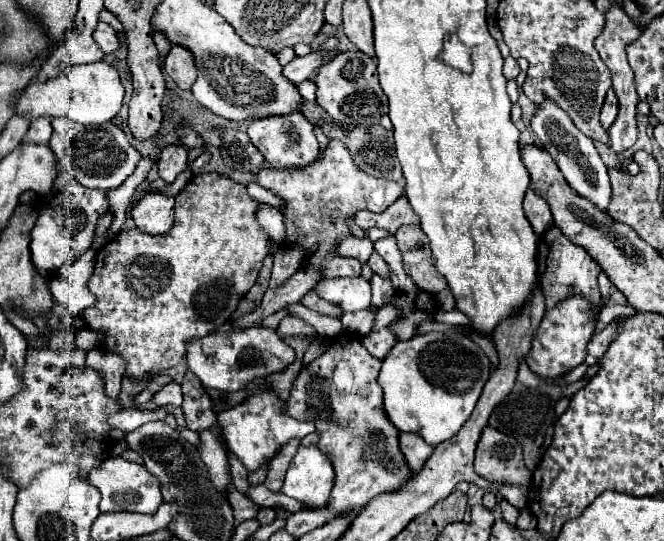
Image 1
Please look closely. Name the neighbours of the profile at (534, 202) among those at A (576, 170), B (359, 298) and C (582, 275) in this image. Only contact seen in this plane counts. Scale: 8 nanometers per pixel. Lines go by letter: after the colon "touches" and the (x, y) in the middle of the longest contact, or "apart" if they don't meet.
A: apart
B: apart
C: touches (545, 230)

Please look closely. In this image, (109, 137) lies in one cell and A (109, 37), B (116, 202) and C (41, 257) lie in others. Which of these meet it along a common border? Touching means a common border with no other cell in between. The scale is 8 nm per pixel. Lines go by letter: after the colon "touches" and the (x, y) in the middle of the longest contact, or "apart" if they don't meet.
A: apart
B: touches (126, 178)
C: touches (82, 185)

